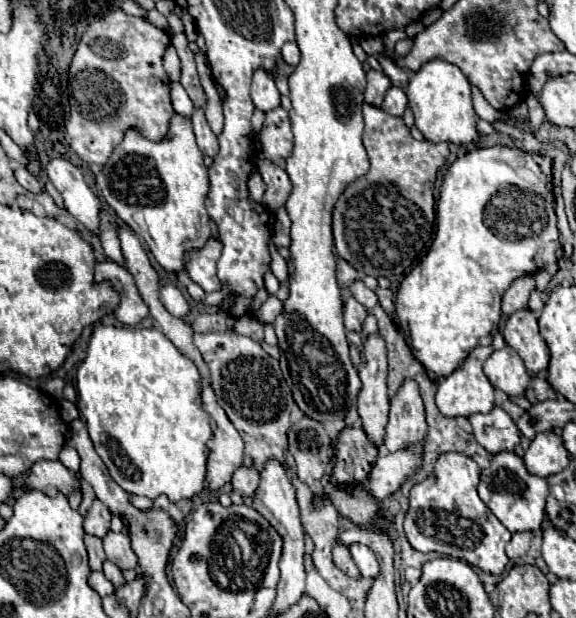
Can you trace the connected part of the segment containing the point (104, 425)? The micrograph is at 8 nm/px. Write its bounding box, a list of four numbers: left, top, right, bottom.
[77,326,211,502]

